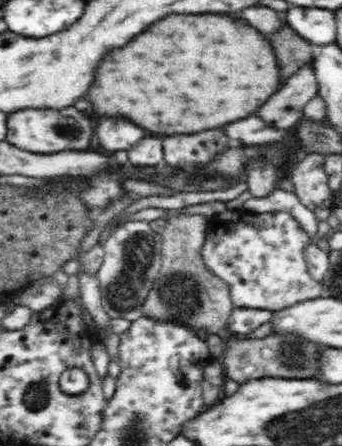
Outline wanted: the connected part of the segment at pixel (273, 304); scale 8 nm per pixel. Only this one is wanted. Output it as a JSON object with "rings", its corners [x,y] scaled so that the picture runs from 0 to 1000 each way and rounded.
{"rings":[[[775,475],[772,480],[713,478],[687,496],[658,504],[617,502],[602,518],[588,576],[617,610],[670,639],[670,659],[690,688],[772,691],[816,697],[880,675],[939,664],[942,635],[927,632],[901,608],[889,556],[909,531],[848,480],[836,475]]]}

